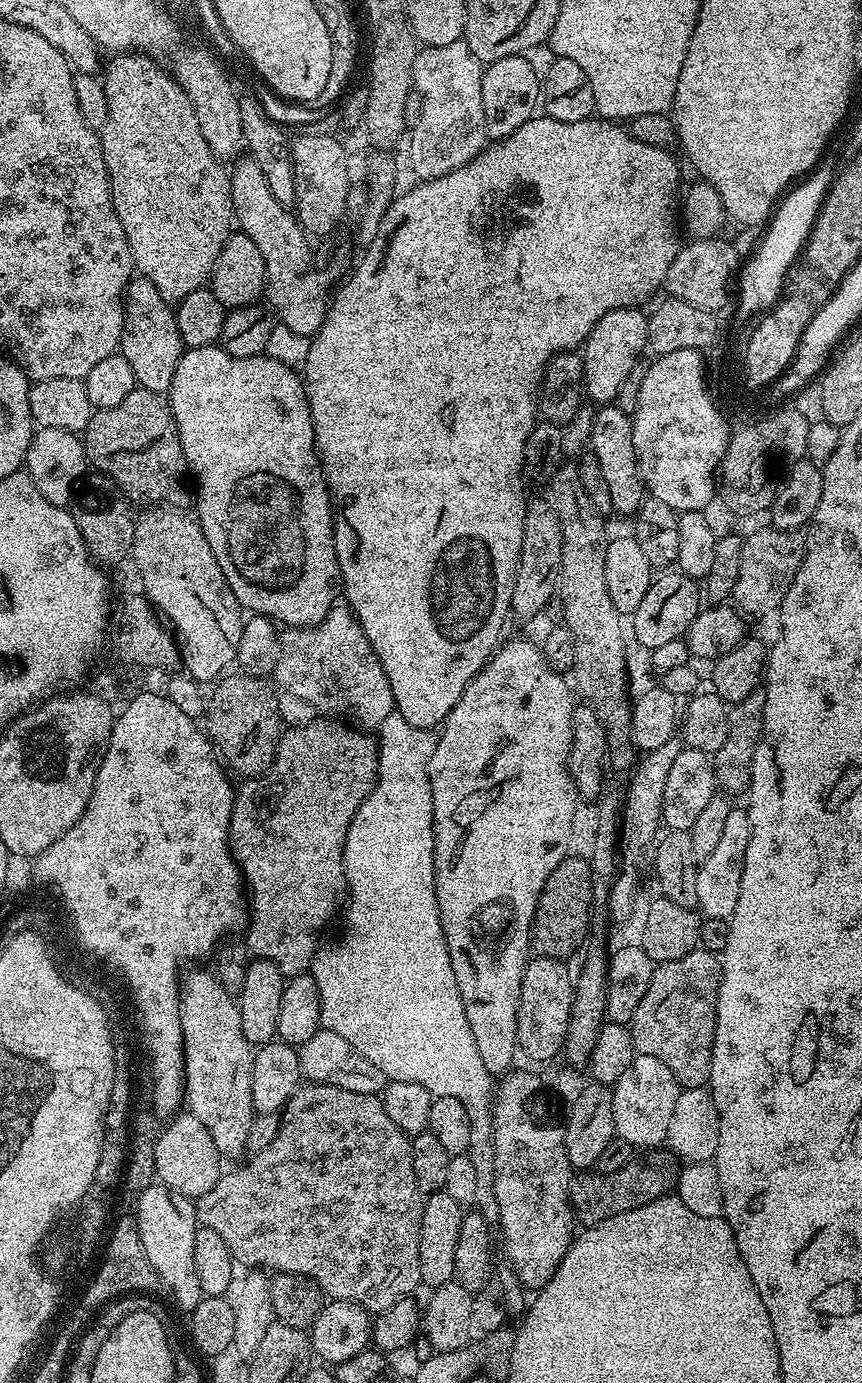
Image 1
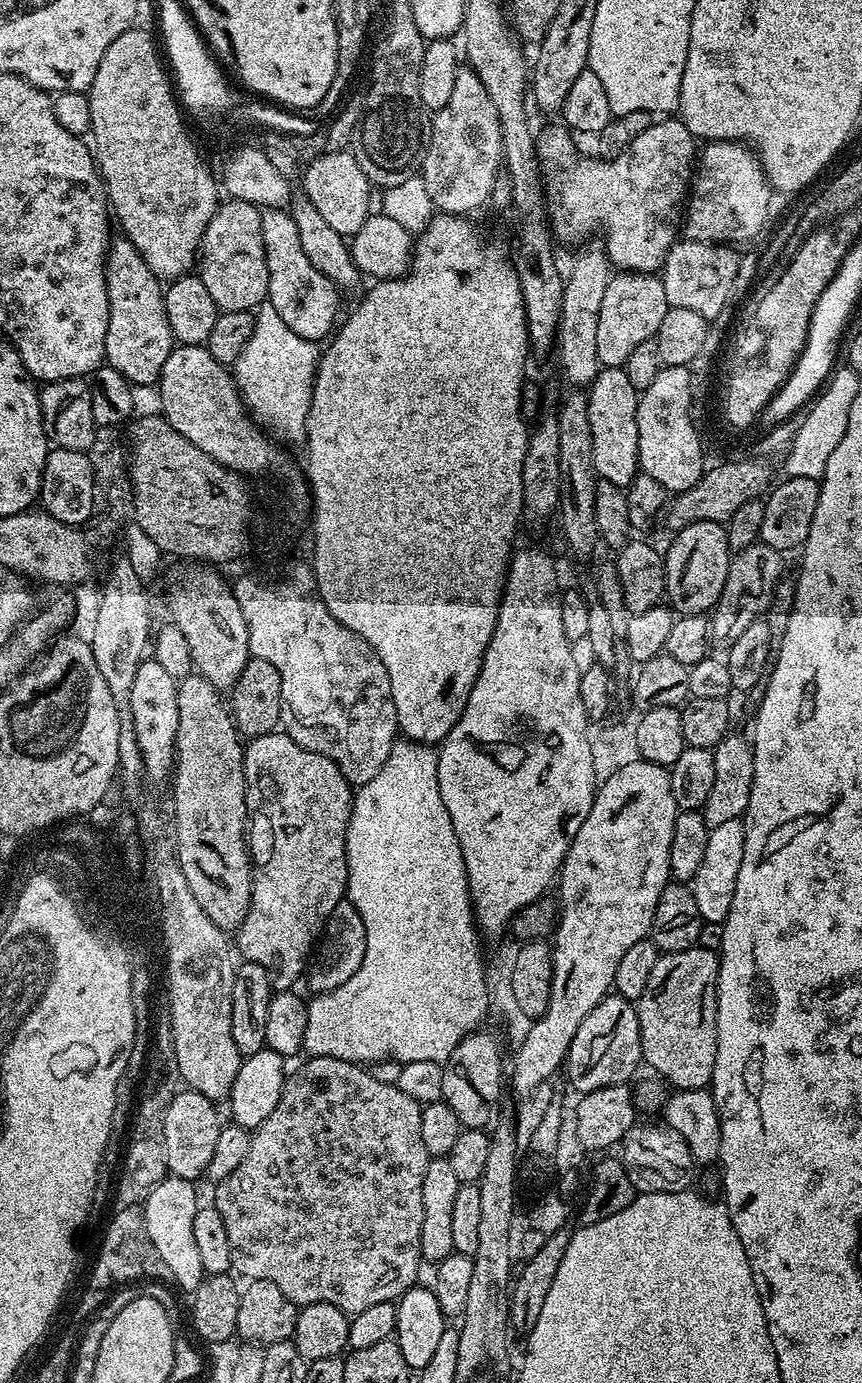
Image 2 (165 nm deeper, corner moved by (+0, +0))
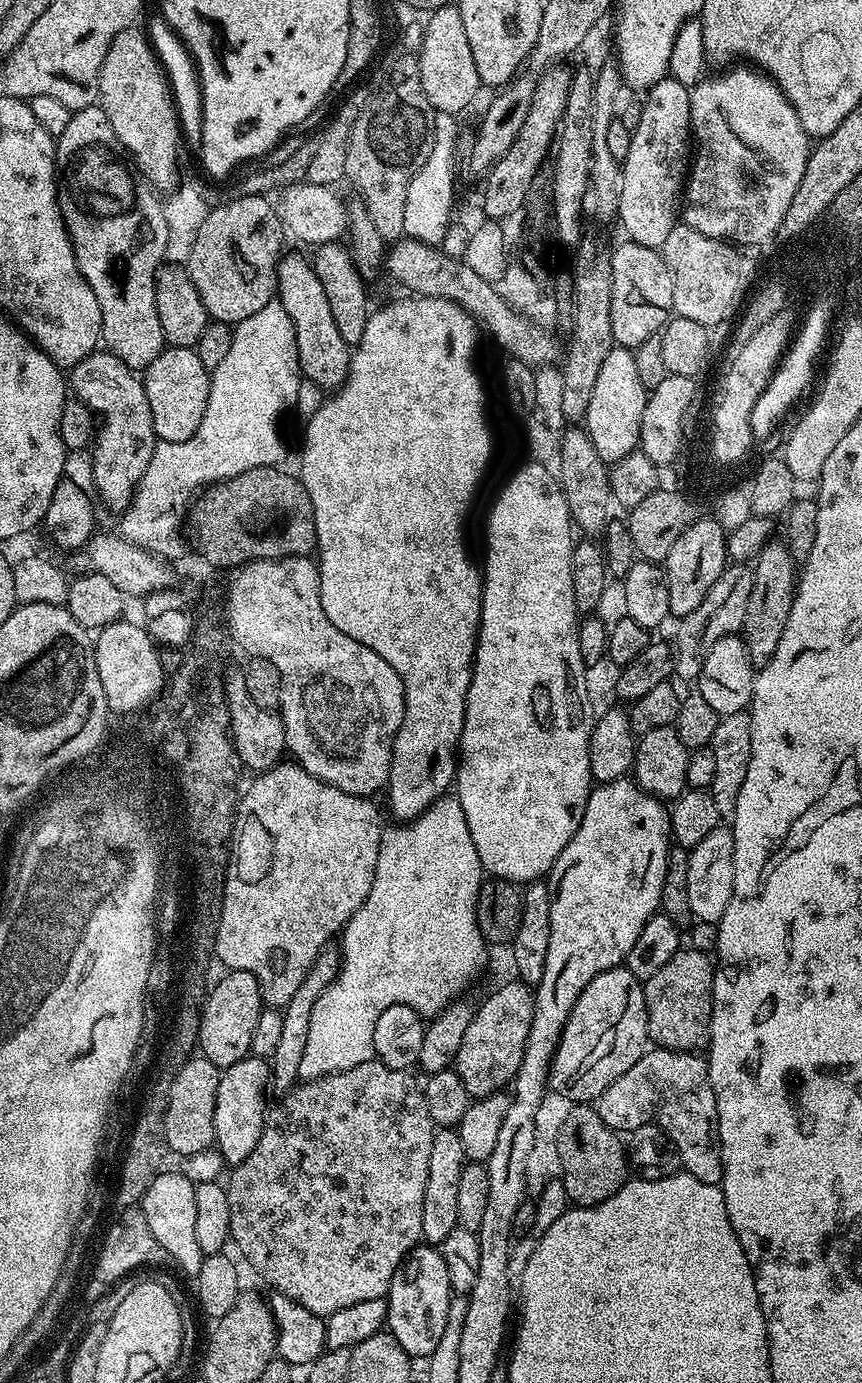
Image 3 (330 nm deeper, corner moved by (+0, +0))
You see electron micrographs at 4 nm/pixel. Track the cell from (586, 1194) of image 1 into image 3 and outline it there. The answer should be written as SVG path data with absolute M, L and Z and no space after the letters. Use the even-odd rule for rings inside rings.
M576 1102L564 1116L556 1132L556 1156L560 1159L559 1179L564 1181L566 1194L573 1205L589 1208L610 1198L624 1184L620 1164L626 1159L621 1137L606 1127L595 1107L588 1102Z

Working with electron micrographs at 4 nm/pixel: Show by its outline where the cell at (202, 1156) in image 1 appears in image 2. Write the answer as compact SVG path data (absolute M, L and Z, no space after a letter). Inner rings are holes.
M191 1090L177 1091L168 1109L166 1110L164 1122L164 1145L166 1146L166 1166L171 1175L190 1180L199 1181L199 1176L203 1177L210 1166L210 1157L214 1154L214 1146L218 1142L218 1134L222 1127L222 1119L216 1113L217 1105L210 1099L206 1098L200 1092Z

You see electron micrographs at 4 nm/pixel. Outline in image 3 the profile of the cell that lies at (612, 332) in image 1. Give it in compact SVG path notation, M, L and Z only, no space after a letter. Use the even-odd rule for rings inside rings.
M625 239L611 249L612 285L610 286L610 330L613 341L621 348L635 349L646 338L657 335L674 313L672 275L663 255L650 246Z

